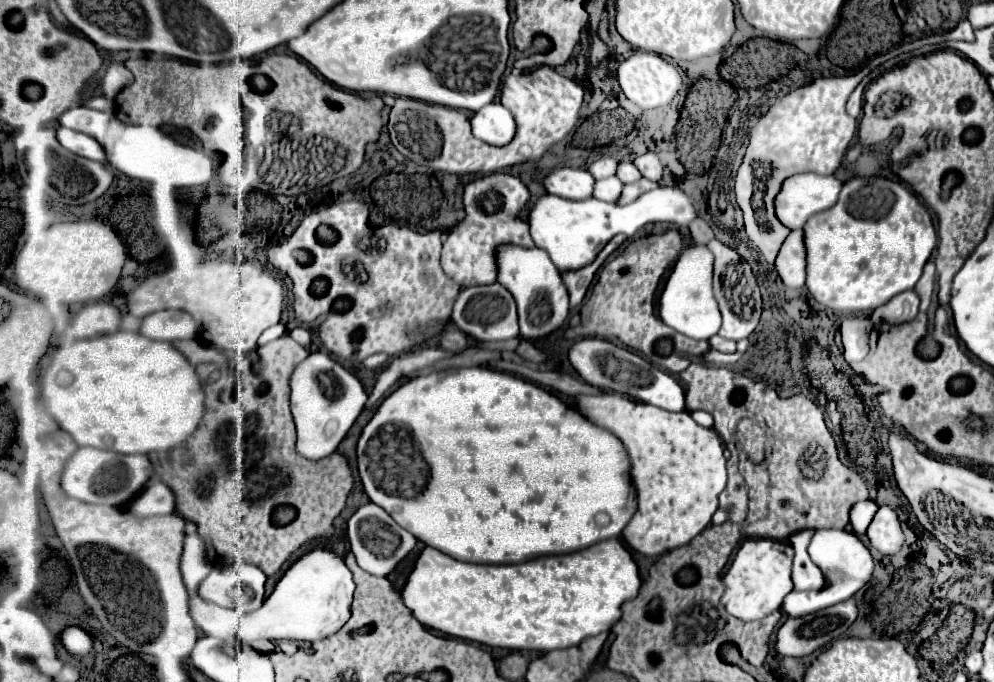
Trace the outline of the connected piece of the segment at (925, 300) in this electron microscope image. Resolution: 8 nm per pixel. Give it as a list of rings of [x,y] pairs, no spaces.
[[[930,260],[926,266],[924,266],[924,274],[922,278],[918,280],[914,292],[920,296],[919,310],[926,312],[931,304],[932,297],[935,291],[936,284],[936,264]]]

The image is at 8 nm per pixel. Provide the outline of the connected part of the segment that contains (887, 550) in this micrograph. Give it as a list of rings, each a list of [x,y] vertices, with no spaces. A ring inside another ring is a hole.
[[[880,506],[872,524],[868,526],[866,536],[870,544],[882,554],[898,554],[904,546],[904,532],[900,528],[900,520],[890,506]]]

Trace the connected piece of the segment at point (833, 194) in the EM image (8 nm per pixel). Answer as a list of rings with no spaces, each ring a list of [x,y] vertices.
[[[796,174],[790,176],[784,182],[784,188],[780,190],[780,196],[776,196],[776,216],[780,216],[780,222],[788,228],[804,228],[806,220],[818,212],[824,212],[832,208],[838,202],[838,194],[842,190],[842,182],[834,176],[818,176],[818,174]]]

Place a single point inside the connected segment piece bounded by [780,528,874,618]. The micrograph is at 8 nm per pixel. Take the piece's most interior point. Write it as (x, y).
(846, 562)

